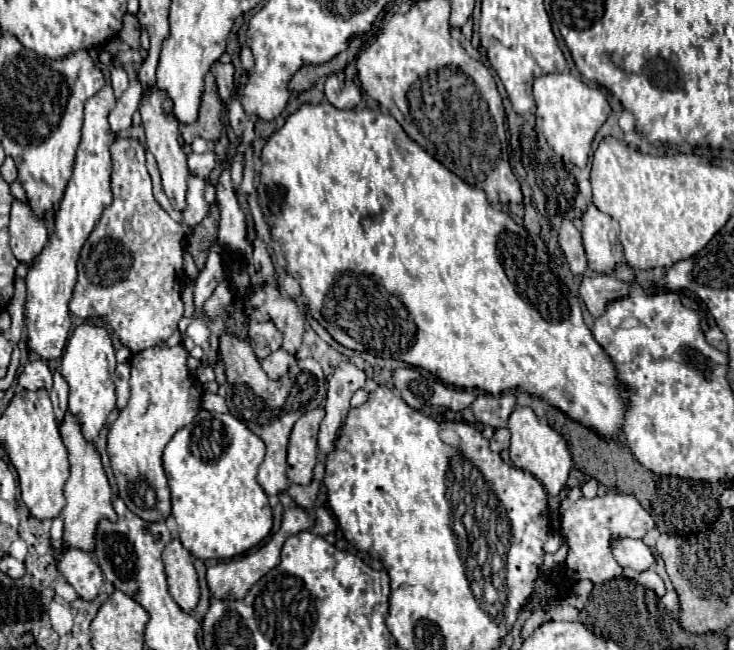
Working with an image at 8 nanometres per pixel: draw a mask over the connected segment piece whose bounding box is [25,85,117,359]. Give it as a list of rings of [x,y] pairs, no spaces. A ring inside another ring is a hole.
[[[105,85],[93,97],[85,101],[85,121],[83,121],[83,137],[79,143],[75,167],[71,181],[65,189],[65,197],[55,213],[55,225],[49,235],[49,243],[35,259],[33,267],[27,273],[27,305],[25,305],[25,321],[27,321],[27,341],[29,349],[35,351],[41,359],[57,359],[63,353],[71,317],[69,317],[69,299],[77,281],[77,259],[83,243],[93,231],[105,207],[111,205],[111,157],[109,145],[113,143],[113,133],[107,123],[109,111],[115,107],[113,87]]]

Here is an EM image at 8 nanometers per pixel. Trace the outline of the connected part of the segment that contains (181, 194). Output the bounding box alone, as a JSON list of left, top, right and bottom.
[139,89,191,211]

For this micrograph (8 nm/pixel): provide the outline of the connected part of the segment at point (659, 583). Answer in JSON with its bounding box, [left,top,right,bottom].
[637,571,665,597]

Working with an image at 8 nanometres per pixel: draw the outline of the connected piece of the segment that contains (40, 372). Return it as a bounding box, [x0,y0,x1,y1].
[17,359,53,391]

